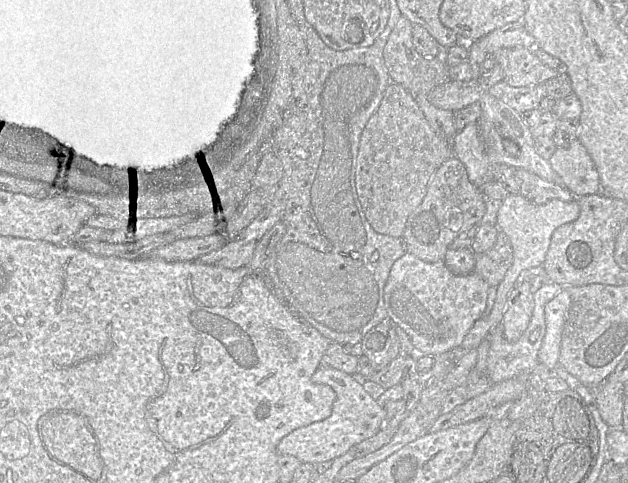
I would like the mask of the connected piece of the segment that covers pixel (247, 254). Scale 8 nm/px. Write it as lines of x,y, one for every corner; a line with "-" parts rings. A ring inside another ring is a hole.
227,238
221,248
213,250
196,261
229,269
247,266
252,260
257,241
246,241
244,238

